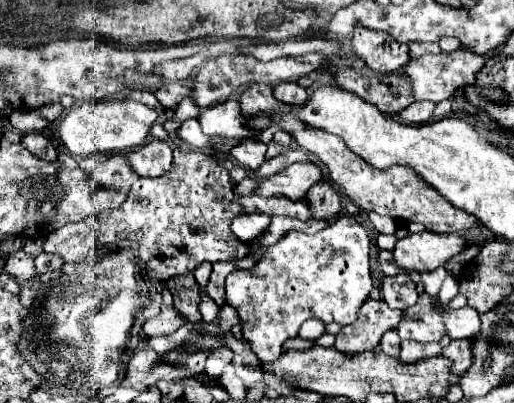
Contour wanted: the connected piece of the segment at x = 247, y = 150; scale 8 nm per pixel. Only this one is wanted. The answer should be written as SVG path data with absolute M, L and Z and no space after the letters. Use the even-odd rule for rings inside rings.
M247 138L241 144L237 144L235 148L231 148L229 154L243 168L247 168L249 172L255 172L265 162L265 150L267 150L267 144L263 144L259 140L253 140L253 138Z

